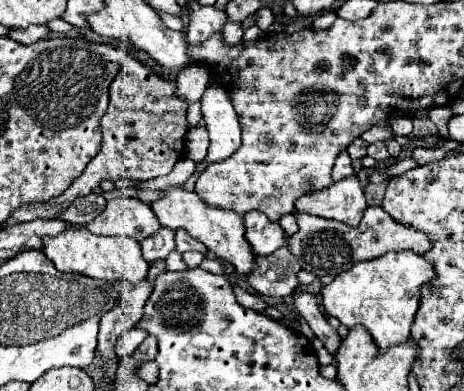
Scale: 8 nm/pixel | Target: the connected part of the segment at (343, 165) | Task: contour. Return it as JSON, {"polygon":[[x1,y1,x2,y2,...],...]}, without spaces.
{"polygon":[[341,152,341,156,337,158,337,164,335,164,335,174,333,174,333,178,335,178,335,182,337,182,337,180,341,180,341,178,345,178,345,176,349,176,349,174,353,174,353,170,351,170,351,158,349,158,345,152]]}

